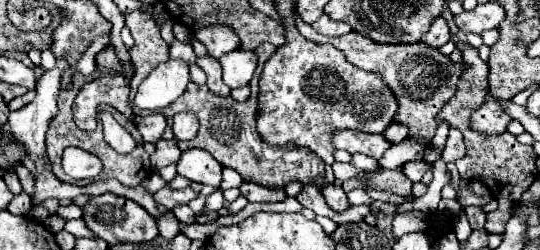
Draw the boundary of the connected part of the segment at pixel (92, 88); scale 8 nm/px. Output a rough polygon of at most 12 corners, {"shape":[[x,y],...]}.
{"shape":[[101,76],[85,84],[73,102],[81,130],[95,128],[95,110],[113,106],[125,118],[129,82]]}

